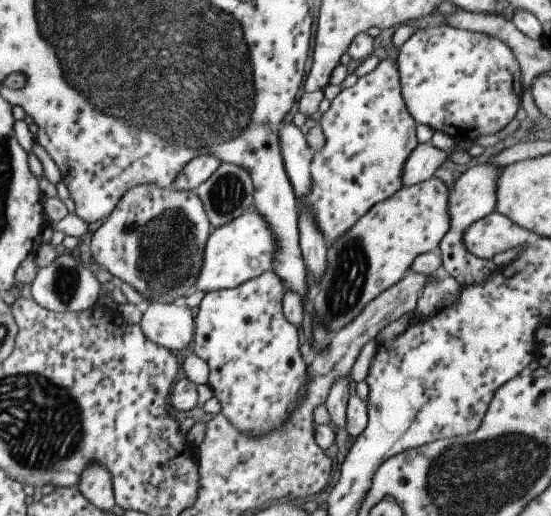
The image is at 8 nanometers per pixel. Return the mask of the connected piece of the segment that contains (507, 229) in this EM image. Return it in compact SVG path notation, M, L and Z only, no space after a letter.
M493 210L469 224L462 233L465 249L482 260L491 260L495 253L523 246L531 238L530 231Z

